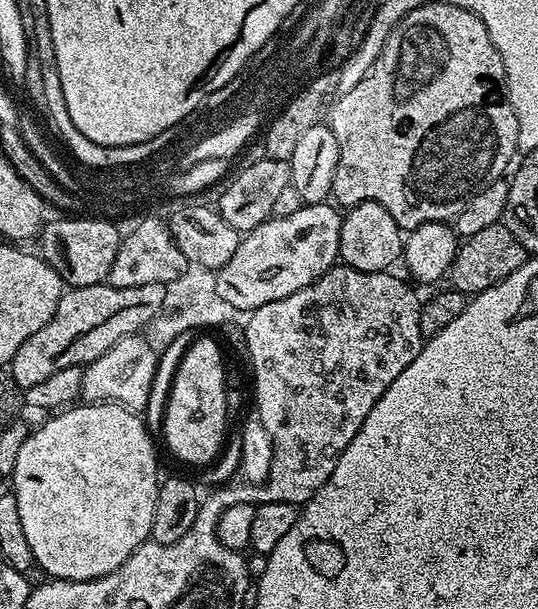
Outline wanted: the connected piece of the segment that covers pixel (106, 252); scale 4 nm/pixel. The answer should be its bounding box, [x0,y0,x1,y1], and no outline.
[38,218,122,288]

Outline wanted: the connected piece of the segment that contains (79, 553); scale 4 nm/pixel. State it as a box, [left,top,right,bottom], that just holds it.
[10,404,158,580]

